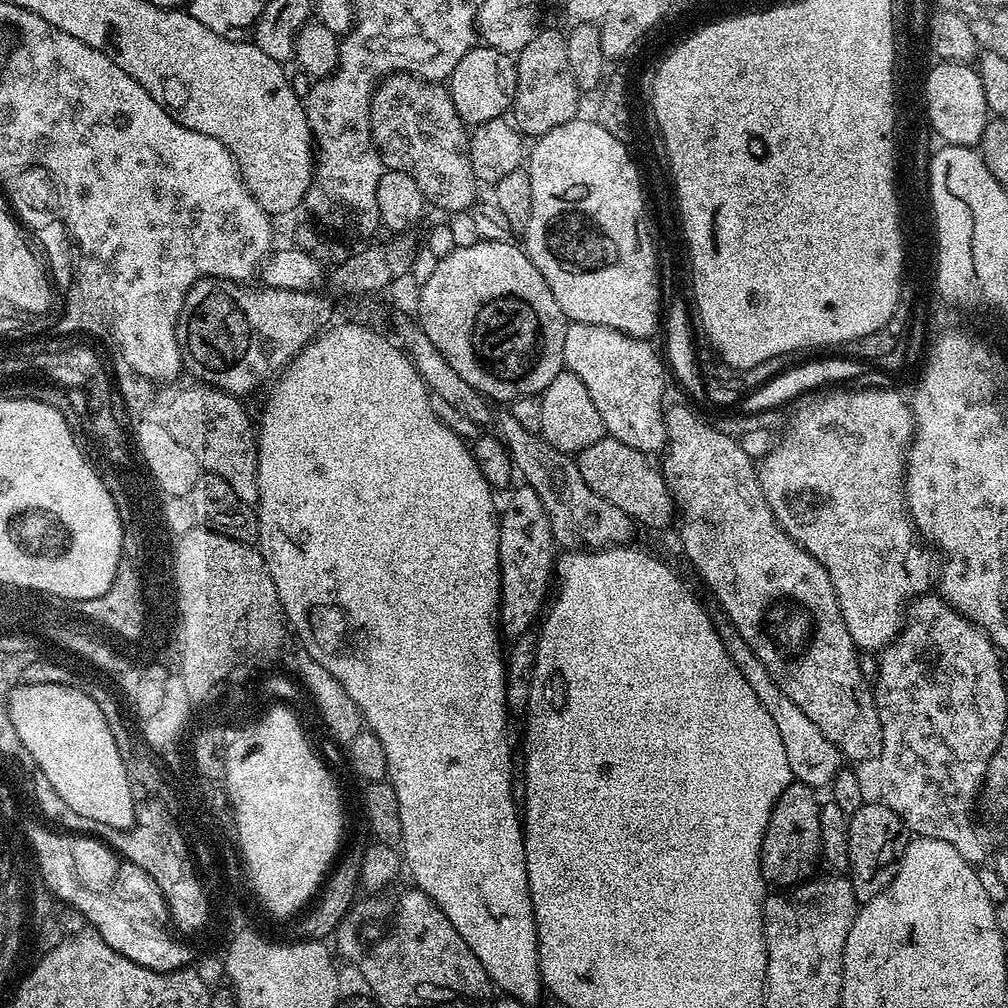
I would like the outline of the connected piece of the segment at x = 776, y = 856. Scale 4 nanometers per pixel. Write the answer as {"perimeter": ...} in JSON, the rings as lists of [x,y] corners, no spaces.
{"perimeter":[[[793,782],[782,790],[778,802],[772,808],[770,822],[760,847],[760,875],[769,885],[787,890],[806,880],[813,879],[816,863],[822,860],[820,851],[820,806],[813,787]]]}

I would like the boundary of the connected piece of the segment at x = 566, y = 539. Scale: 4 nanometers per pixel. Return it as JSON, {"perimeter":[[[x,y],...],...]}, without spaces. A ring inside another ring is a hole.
{"perimeter":[[[511,414],[498,420],[499,435],[502,437],[517,473],[524,475],[523,483],[540,495],[546,514],[549,515],[555,543],[564,550],[599,550],[609,546],[624,546],[632,536],[634,522],[625,512],[618,510],[614,502],[606,502],[586,482],[580,473],[575,455],[550,446],[544,437],[526,430]]]}

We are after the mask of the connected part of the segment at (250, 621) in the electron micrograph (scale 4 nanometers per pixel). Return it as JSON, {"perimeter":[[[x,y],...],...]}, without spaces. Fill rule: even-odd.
{"perimeter":[[[202,527],[198,532],[192,532],[192,535],[187,536],[187,539],[183,540],[180,551],[182,553],[181,561],[177,563],[177,575],[181,576],[180,613],[182,613],[182,623],[180,624],[180,649],[184,651],[184,677],[194,694],[203,695],[203,692],[212,687],[216,680],[220,680],[225,672],[232,671],[233,665],[237,664],[237,661],[243,660],[244,656],[247,656],[249,652],[260,649],[261,646],[270,642],[281,642],[284,628],[286,632],[286,621],[280,607],[278,590],[268,573],[268,563],[265,562],[264,557],[260,555],[253,545],[243,544],[234,538],[226,538],[222,534],[212,531],[211,528]]]}

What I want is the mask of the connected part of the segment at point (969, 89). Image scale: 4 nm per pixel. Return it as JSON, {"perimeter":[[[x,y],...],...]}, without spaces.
{"perimeter":[[[933,63],[933,68],[926,72],[922,94],[926,115],[936,120],[933,133],[944,140],[945,145],[953,144],[963,148],[979,145],[982,130],[986,130],[990,113],[986,106],[986,94],[982,90],[982,78],[972,64]]]}

